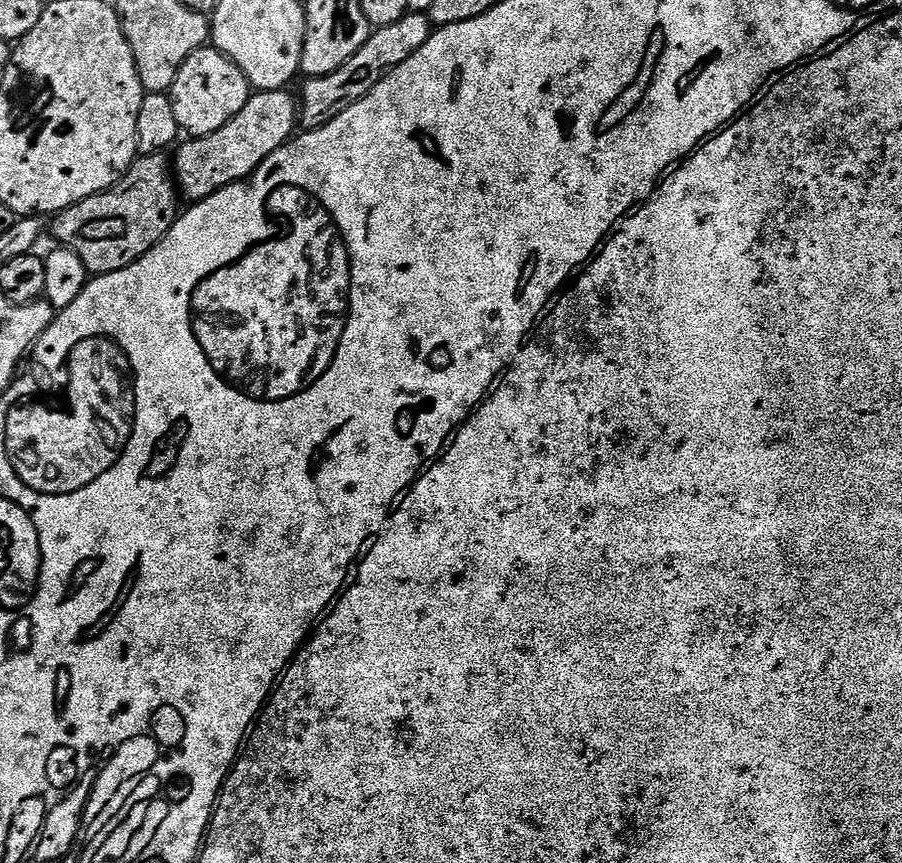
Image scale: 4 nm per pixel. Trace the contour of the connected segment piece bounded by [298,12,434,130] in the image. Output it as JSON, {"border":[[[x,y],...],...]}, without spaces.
{"border":[[[408,12],[398,22],[385,28],[377,28],[369,35],[368,41],[360,47],[358,54],[350,58],[334,74],[313,76],[305,79],[304,89],[298,92],[298,124],[301,129],[311,130],[329,124],[338,114],[342,114],[354,102],[358,102],[372,88],[385,72],[396,68],[414,50],[418,50],[427,42],[434,31],[434,25],[422,12]]]}

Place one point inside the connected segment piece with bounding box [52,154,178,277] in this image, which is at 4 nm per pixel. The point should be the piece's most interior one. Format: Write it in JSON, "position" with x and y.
{"position":[108,231]}

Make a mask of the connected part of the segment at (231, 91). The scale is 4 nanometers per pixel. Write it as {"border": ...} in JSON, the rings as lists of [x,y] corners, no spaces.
{"border":[[[199,48],[186,58],[186,62],[182,62],[170,89],[176,127],[181,133],[188,132],[184,134],[192,138],[214,134],[214,130],[226,126],[226,122],[230,122],[230,118],[248,104],[249,95],[250,85],[236,67],[229,64],[215,48]]]}

